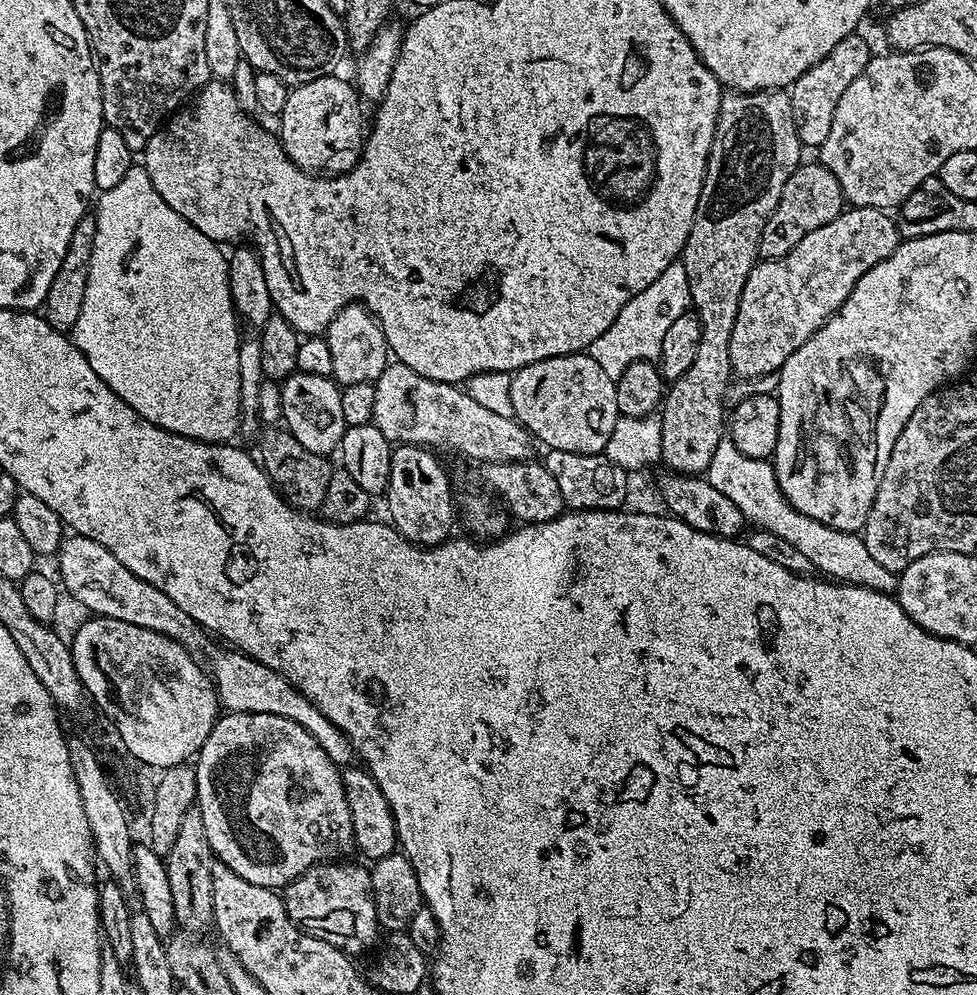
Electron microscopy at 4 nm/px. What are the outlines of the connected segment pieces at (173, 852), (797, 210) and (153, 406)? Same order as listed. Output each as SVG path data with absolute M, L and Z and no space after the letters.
M191 808L183 816L178 838L173 842L164 860L172 892L175 919L191 932L197 931L198 927L209 927L212 921L212 870L211 865L203 858L205 850L203 811Z
M819 162L801 163L799 168L786 178L786 186L782 186L782 198L778 198L778 206L764 220L762 238L760 239L760 256L766 260L782 258L810 234L810 230L818 230L818 226L826 226L826 222L834 222L841 212L845 211L846 201L838 186L838 178L830 174L830 170Z
M142 166L126 170L122 182L99 193L94 215L96 233L86 294L82 294L82 310L70 333L76 348L90 362L90 370L146 422L207 444L231 441L242 421L238 378L242 332L236 329L238 317L230 298L228 256L223 247L190 226L178 210L170 210Z

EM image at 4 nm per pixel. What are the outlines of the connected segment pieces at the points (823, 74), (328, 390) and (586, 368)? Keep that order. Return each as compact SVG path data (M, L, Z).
M860 34L847 36L838 42L838 46L834 46L834 50L830 50L830 54L826 54L826 58L822 58L822 62L810 66L806 74L802 74L790 85L794 126L805 149L816 150L822 142L826 142L826 134L830 134L830 122L834 122L834 110L838 110L838 98L842 98L850 82L854 82L854 78L866 70L873 55L873 49L868 49L867 42Z
M295 371L280 384L282 424L314 454L328 456L340 447L346 427L342 416L341 385L328 376Z
M571 352L565 356L555 356L554 358L542 358L542 362L530 362L530 366L522 366L511 373L512 381L510 382L510 399L513 407L513 417L519 421L519 424L526 428L533 437L536 436L545 444L545 449L564 450L577 452L580 455L598 455L605 451L610 434L614 431L614 424L621 417L618 410L617 395L615 394L616 381L609 378L602 371L602 366L594 362L594 358L584 352Z

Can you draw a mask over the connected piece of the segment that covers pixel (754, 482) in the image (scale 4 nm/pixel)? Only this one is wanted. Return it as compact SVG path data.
M724 438L724 488L718 489L726 494L734 506L738 506L749 525L765 528L768 532L778 534L778 538L790 542L806 558L810 558L813 569L825 577L841 584L857 584L870 590L878 590L889 594L895 593L897 573L886 570L866 550L863 535L834 530L834 526L826 526L814 518L806 518L782 494L778 486L776 469L768 460L750 458L734 446L730 438Z

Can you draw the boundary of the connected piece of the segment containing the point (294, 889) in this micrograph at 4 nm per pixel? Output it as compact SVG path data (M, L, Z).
M325 862L307 868L301 876L287 884L282 899L288 917L296 923L297 928L330 942L330 946L355 954L377 943L376 932L379 933L381 927L376 920L372 901L369 869L363 863L348 863L352 862Z

